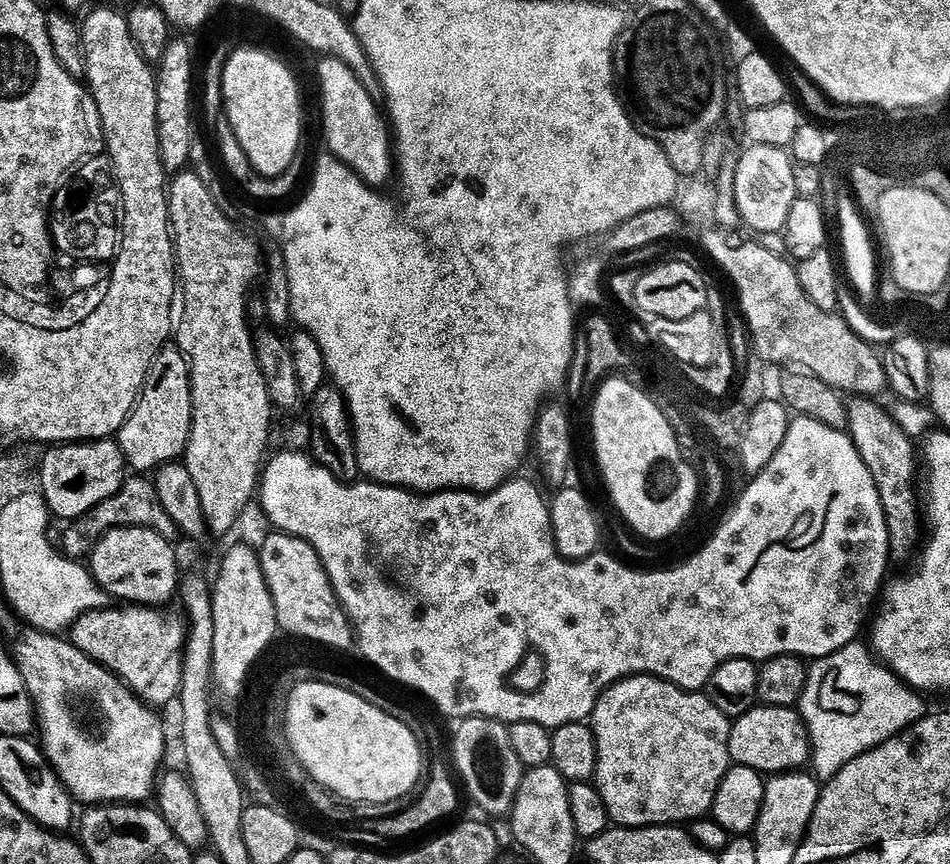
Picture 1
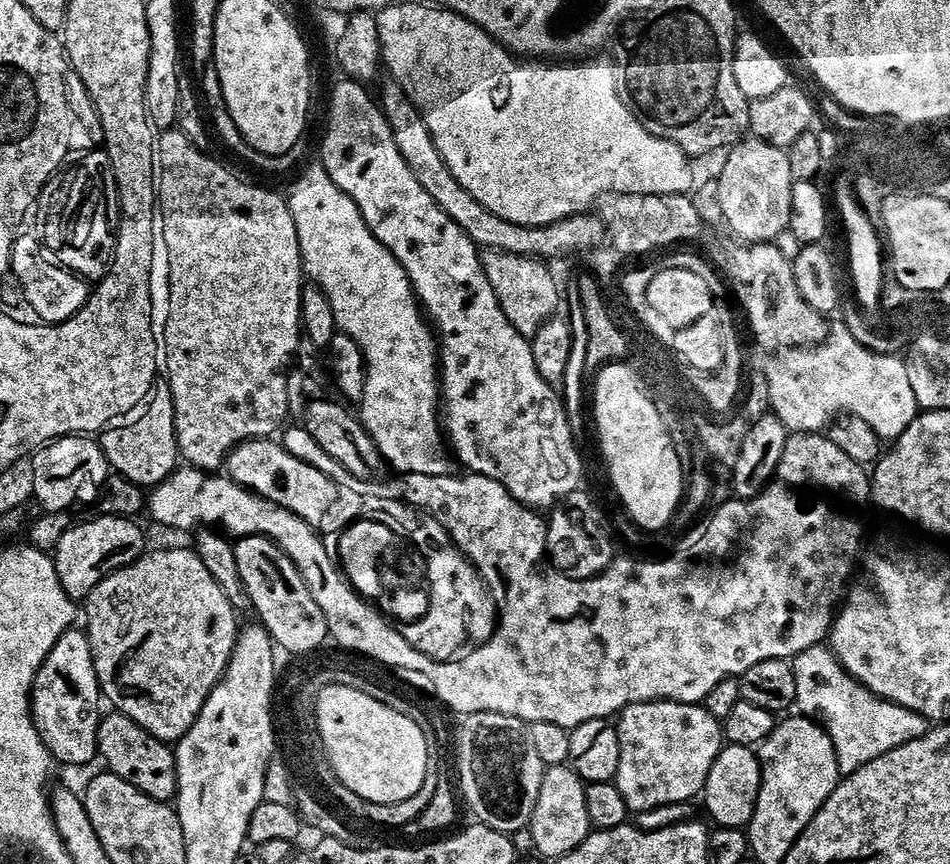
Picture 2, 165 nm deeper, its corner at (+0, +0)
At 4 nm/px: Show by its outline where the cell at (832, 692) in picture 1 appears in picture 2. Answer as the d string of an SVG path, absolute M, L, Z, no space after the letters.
M817 646L798 654L792 660L792 669L798 682L796 704L802 706L803 715L818 717L819 723L824 725L836 747L841 773L854 773L908 742L921 740L930 730L929 721L924 717L891 704L884 697L874 695L865 684L858 683L841 666L831 647Z

